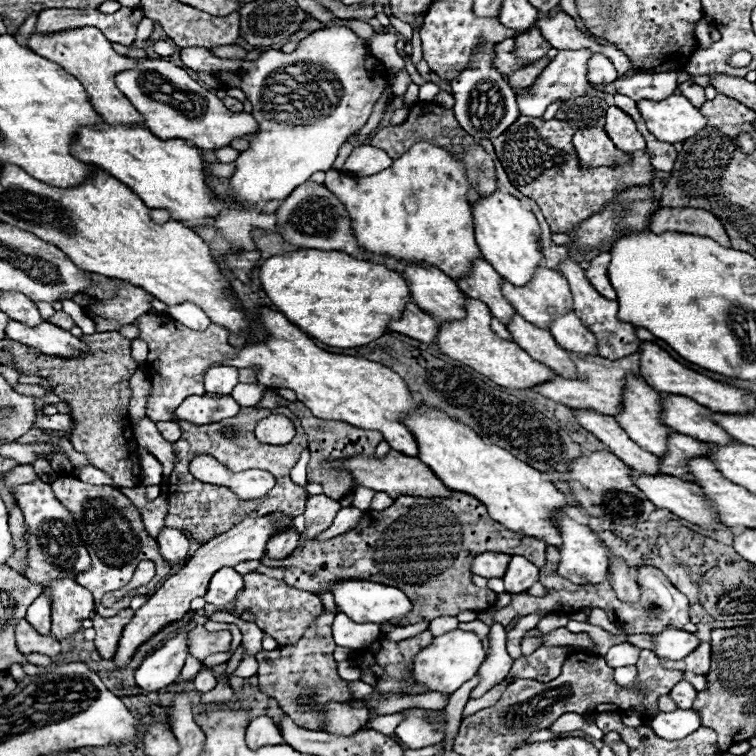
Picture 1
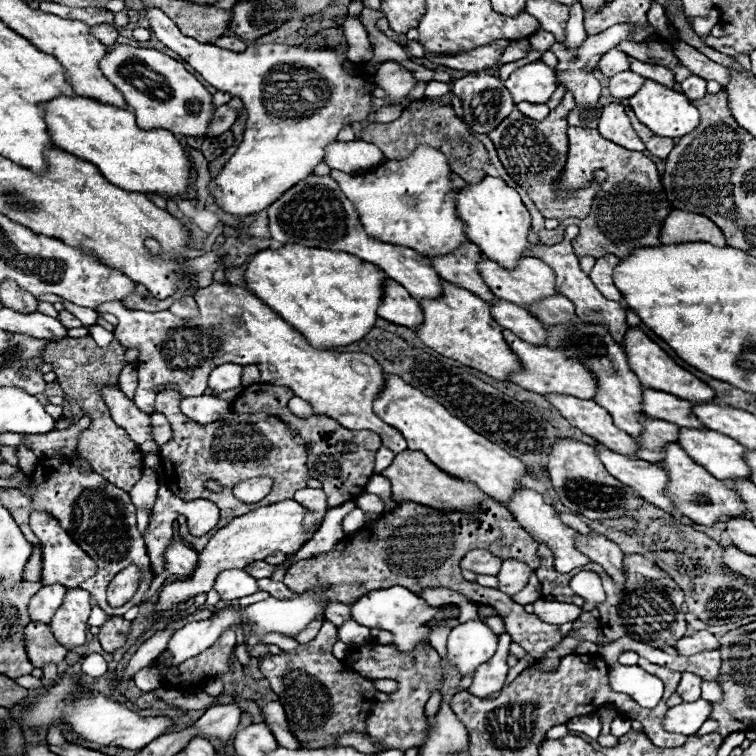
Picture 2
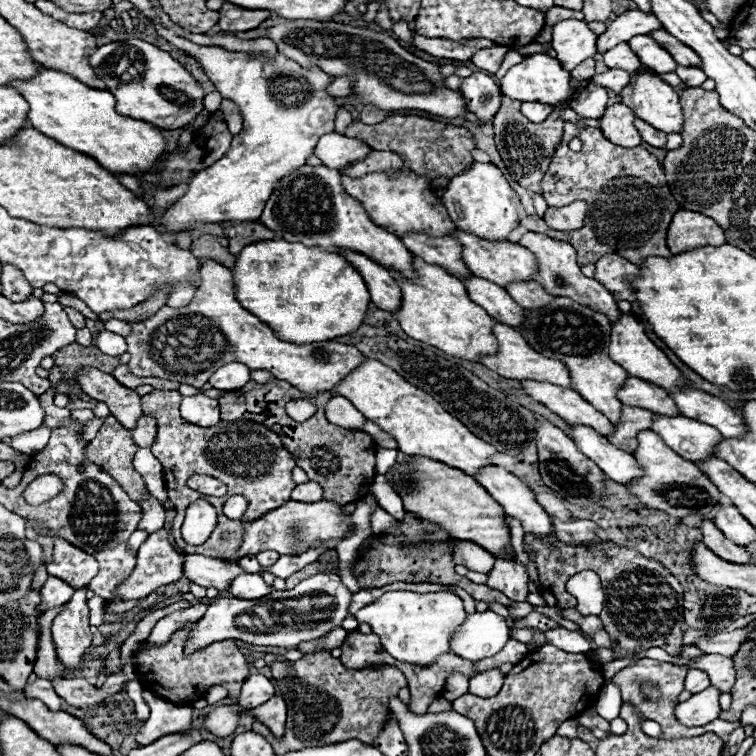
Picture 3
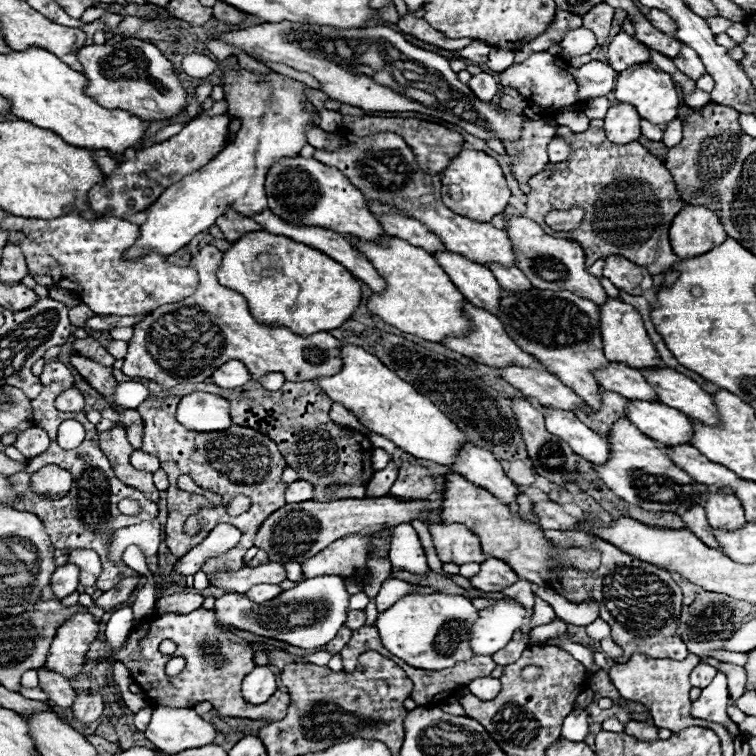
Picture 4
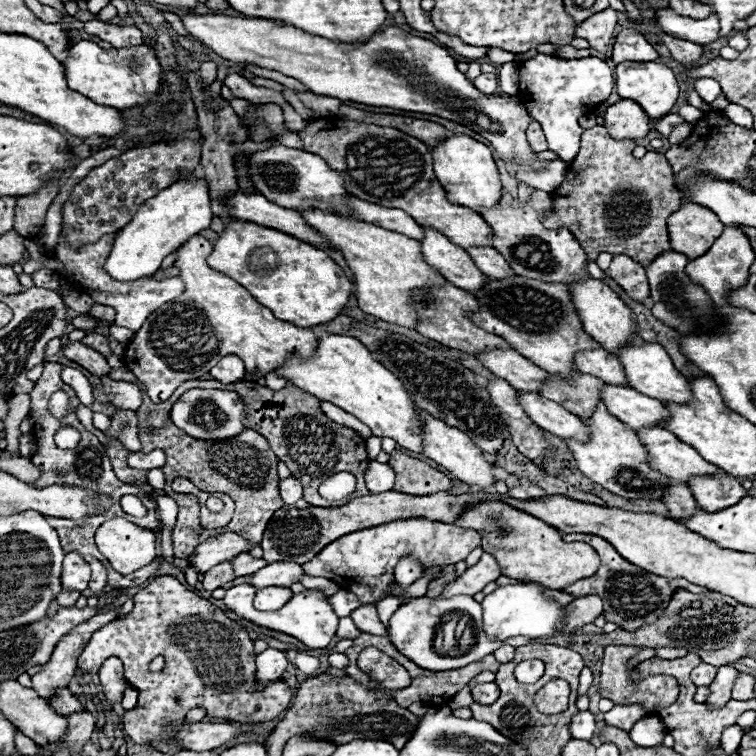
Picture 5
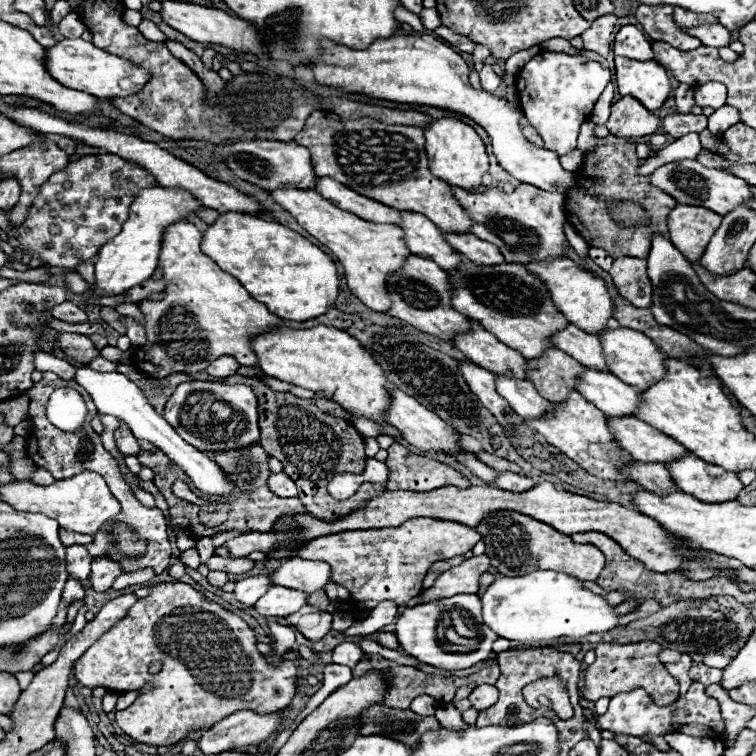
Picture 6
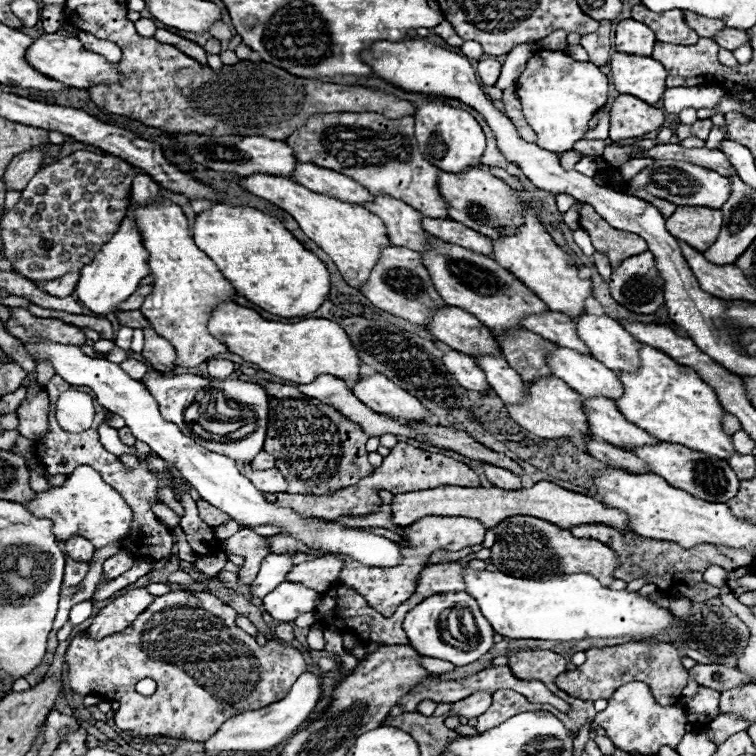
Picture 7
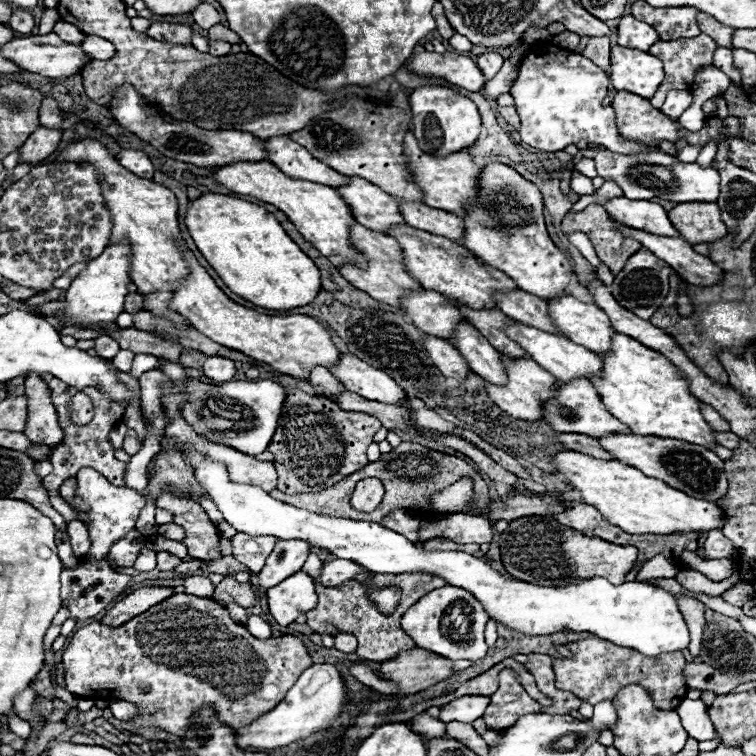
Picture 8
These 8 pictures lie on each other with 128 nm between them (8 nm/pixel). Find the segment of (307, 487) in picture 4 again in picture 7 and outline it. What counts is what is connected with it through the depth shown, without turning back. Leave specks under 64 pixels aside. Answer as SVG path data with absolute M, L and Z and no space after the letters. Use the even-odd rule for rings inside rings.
M242 464L240 472L252 480L252 484L260 484L262 492L284 492L286 490L286 480L284 476L276 470L254 470L250 464Z

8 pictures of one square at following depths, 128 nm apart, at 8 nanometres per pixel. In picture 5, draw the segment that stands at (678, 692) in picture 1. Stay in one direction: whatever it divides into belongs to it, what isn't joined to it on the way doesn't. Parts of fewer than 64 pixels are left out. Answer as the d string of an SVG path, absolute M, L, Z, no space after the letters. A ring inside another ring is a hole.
M702 662L700 666L696 666L696 668L692 670L690 678L692 678L692 682L694 682L696 686L710 686L710 684L714 682L716 672L718 672L716 666L710 666L710 664L704 664L704 662Z

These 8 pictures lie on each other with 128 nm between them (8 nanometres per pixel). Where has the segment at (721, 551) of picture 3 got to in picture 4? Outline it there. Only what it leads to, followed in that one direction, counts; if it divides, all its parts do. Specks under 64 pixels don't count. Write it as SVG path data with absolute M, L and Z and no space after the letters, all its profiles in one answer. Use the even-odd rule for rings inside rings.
M694 504L690 506L686 512L682 512L682 520L686 524L688 530L692 530L704 544L710 544L712 548L718 548L718 542L714 540L714 536L710 536L710 524L706 520L704 508Z

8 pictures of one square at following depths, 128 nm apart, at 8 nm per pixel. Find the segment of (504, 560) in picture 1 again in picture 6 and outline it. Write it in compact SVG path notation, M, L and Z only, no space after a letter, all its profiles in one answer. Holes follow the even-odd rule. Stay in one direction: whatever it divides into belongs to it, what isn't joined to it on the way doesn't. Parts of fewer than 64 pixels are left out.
M412 518L398 528L348 530L318 536L298 546L294 556L306 556L306 560L326 560L332 566L332 580L348 588L350 596L368 608L376 608L384 600L392 600L400 606L418 596L424 576L436 560L466 554L478 540L480 534L460 522Z

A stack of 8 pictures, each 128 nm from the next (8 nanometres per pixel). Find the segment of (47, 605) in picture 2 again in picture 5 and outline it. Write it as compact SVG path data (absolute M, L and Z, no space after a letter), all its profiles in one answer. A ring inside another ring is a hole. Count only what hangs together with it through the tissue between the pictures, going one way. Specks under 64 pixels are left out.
M68 552L64 558L62 588L82 592L88 588L88 580L90 580L90 564L78 552Z

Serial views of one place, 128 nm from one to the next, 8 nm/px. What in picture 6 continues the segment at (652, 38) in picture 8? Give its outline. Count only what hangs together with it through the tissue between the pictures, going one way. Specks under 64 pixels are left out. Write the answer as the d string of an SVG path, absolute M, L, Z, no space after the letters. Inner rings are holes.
M626 24L618 30L614 40L614 54L634 60L654 60L654 52L646 34L632 24Z

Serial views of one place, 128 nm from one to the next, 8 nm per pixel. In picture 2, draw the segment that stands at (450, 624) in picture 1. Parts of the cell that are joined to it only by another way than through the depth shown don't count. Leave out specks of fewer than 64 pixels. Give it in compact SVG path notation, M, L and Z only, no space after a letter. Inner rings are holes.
M438 628L438 632L434 632L434 636L430 636L430 644L436 648L436 652L446 658L446 636L448 636L450 628Z

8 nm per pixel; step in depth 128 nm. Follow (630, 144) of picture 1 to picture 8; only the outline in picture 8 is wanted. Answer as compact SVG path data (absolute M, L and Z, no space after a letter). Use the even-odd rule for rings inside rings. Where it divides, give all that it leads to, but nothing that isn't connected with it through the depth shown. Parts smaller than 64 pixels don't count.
M618 92L612 100L618 132L628 140L656 146L662 140L678 142L678 122L652 108L650 102L632 92Z

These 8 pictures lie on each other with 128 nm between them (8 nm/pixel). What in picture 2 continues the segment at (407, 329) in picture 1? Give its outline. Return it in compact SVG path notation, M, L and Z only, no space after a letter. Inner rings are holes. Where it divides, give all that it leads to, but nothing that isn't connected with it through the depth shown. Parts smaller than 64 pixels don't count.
M390 278L384 282L384 296L378 306L378 316L412 330L416 330L422 322L422 310L416 298L412 298L400 284Z

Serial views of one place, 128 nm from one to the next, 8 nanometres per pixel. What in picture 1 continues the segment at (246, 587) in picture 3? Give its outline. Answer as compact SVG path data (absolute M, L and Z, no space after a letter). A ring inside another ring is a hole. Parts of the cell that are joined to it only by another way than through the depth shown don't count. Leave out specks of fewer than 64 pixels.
M230 566L220 568L208 586L206 592L206 602L214 604L214 606L226 606L228 602L232 602L236 598L236 594L244 590L244 578Z

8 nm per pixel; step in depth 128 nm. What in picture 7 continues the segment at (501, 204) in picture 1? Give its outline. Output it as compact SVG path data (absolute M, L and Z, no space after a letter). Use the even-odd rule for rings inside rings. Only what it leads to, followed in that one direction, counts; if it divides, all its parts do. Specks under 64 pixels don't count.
M428 100L416 108L416 140L422 156L444 172L464 172L468 166L476 166L484 152L484 132L476 118L460 108L452 108L440 100Z

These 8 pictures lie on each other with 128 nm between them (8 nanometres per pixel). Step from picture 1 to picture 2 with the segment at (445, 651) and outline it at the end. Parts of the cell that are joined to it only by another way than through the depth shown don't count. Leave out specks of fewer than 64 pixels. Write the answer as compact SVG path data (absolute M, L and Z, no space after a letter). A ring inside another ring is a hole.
M470 620L458 624L448 634L448 658L462 676L476 670L480 664L494 656L498 634L494 634L484 620Z

